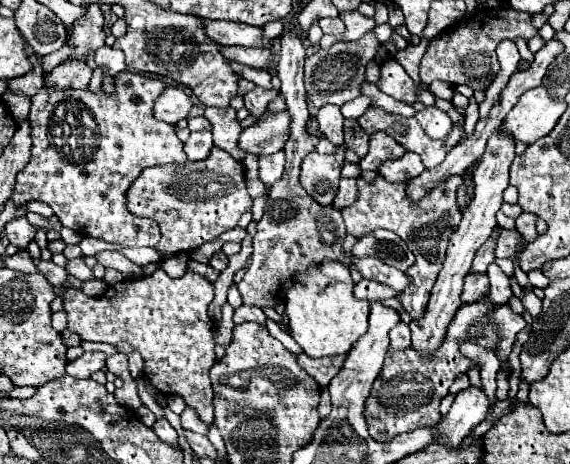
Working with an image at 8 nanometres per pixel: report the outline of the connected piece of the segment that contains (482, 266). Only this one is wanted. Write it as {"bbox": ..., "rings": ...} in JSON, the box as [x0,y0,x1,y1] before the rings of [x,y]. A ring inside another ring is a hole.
{"bbox":[471,227,501,273],"rings":[[[495,227],[493,233],[491,233],[491,237],[481,245],[481,249],[477,251],[477,255],[475,255],[475,259],[473,259],[473,267],[471,267],[471,271],[475,271],[475,273],[485,273],[487,267],[495,261],[495,253],[493,253],[493,249],[495,249],[495,241],[497,241],[499,233],[501,233],[501,227]]]}

